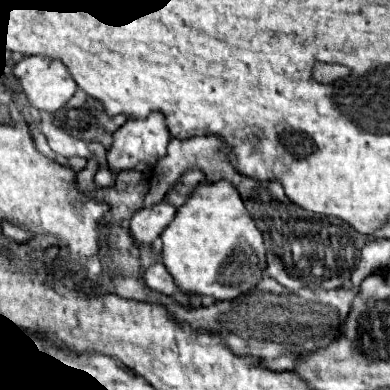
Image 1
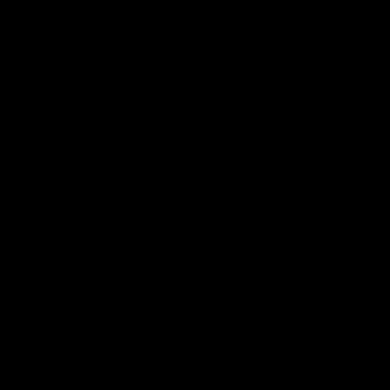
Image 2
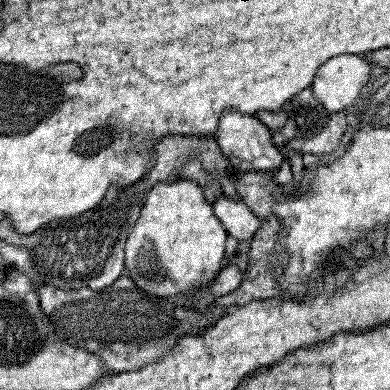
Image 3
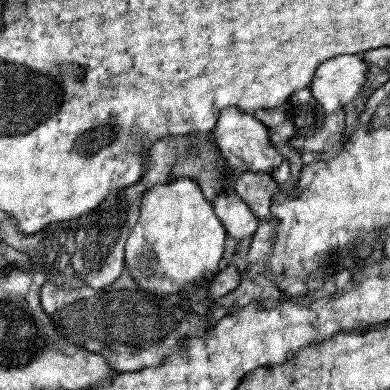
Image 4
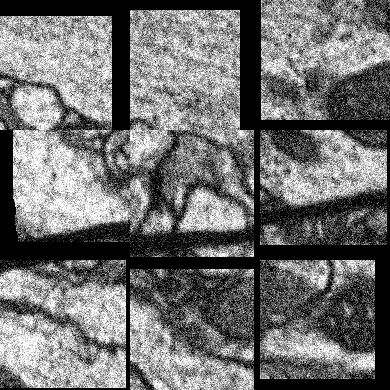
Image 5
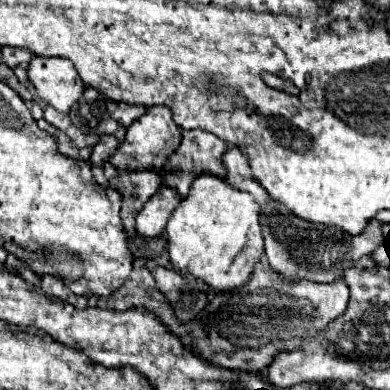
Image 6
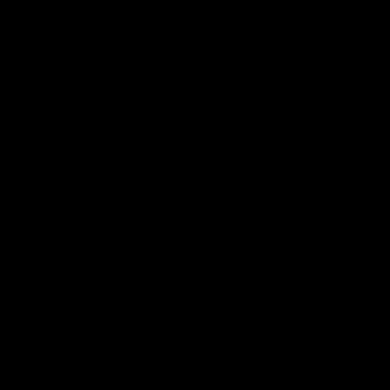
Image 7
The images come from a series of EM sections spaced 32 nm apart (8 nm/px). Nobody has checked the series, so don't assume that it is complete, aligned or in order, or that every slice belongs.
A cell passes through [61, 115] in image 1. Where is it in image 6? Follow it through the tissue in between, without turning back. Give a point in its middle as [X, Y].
[91, 115]

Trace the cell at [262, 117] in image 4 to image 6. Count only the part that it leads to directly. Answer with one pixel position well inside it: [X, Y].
[127, 117]

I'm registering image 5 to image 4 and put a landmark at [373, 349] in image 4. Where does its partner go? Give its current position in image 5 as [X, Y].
[8, 326]

